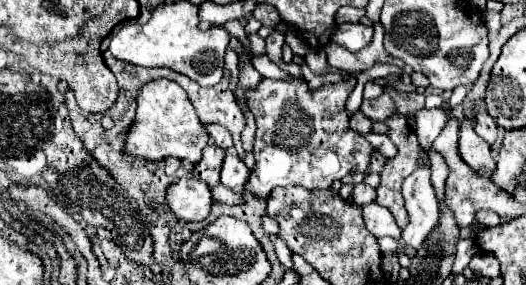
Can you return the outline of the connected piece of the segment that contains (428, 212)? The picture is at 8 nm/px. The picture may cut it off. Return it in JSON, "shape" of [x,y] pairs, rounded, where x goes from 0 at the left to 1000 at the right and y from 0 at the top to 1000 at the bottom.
{"shape":[[[795,589],[779,611],[764,646],[764,681],[772,702],[772,737],[779,758],[779,786],[764,807],[760,842],[722,835],[722,877],[741,891],[764,891],[768,877],[798,877],[814,842],[814,821],[833,793],[833,702],[825,660],[817,646],[817,596]]]}

